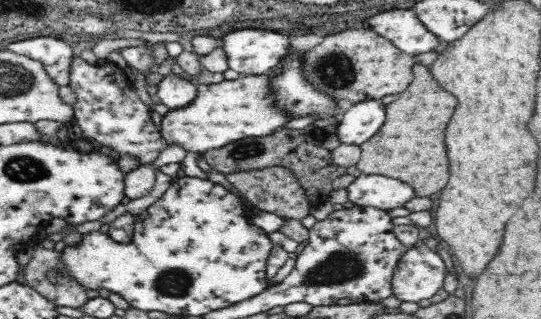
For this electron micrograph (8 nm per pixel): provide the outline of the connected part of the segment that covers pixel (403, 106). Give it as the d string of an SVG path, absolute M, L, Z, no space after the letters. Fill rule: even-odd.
M416 63L413 68L413 81L403 91L397 95L397 99L386 106L386 119L379 132L365 141L361 147L360 161L357 163L357 169L362 175L383 175L389 178L399 179L403 183L408 183L415 189L415 196L429 197L443 189L449 179L449 161L445 153L445 127L447 121L453 113L453 107L457 105L457 99L443 91L441 85L437 83L434 75L429 73L430 68Z

